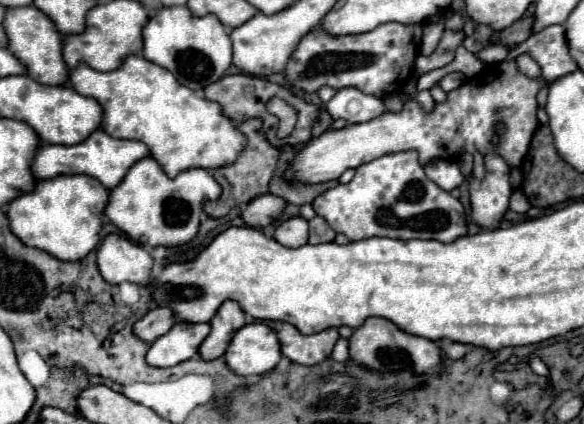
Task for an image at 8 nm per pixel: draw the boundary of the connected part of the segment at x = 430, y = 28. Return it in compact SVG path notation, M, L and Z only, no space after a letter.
M432 16L430 22L424 24L424 40L420 46L420 54L422 56L430 56L434 52L434 48L438 46L440 38L444 32L444 18L442 16Z

